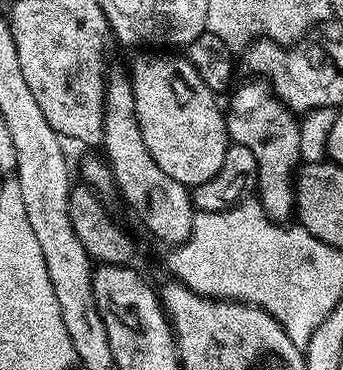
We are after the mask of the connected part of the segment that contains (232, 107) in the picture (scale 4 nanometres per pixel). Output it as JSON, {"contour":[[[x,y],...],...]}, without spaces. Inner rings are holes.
{"contour":[[[248,81],[252,82],[246,83],[245,86],[237,85],[231,91],[232,99],[229,100],[228,106],[226,105],[228,137],[233,143],[250,148],[250,152],[254,152],[258,160],[256,190],[259,204],[273,222],[284,224],[293,217],[296,205],[294,171],[302,162],[299,154],[300,123],[297,115],[280,103],[267,82]]]}

